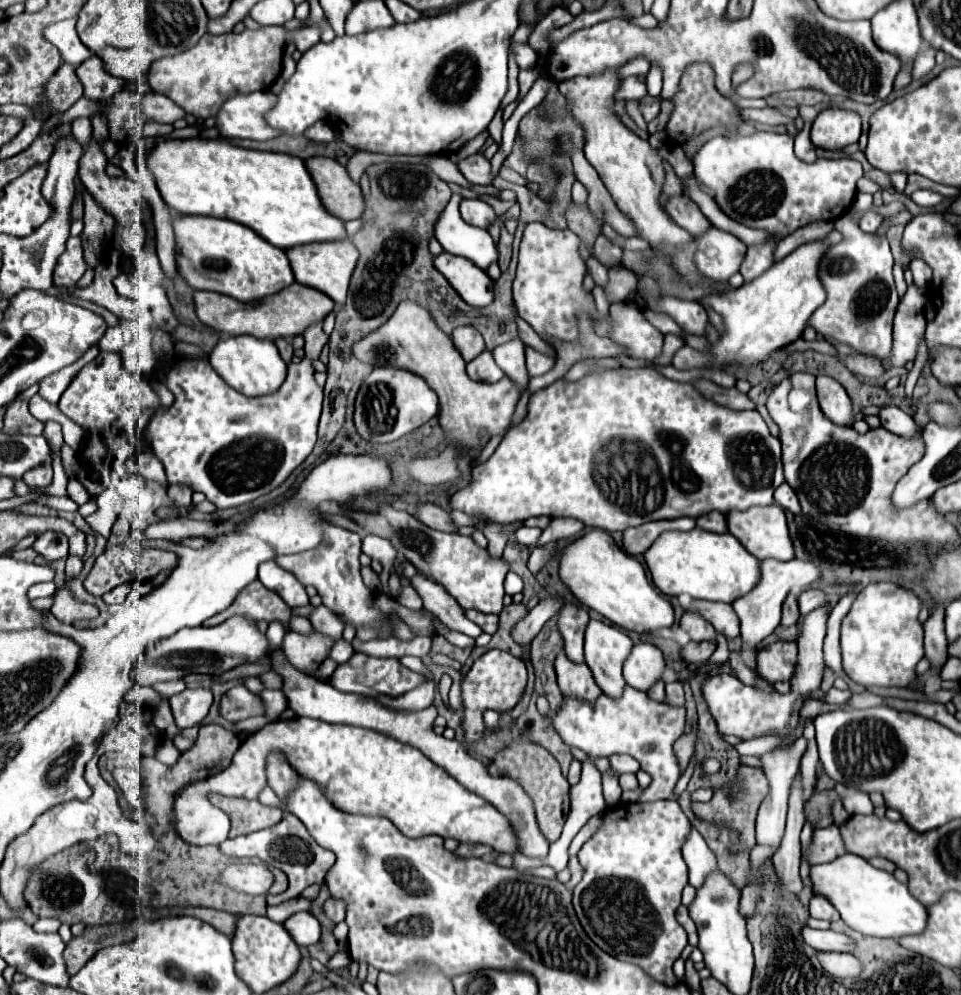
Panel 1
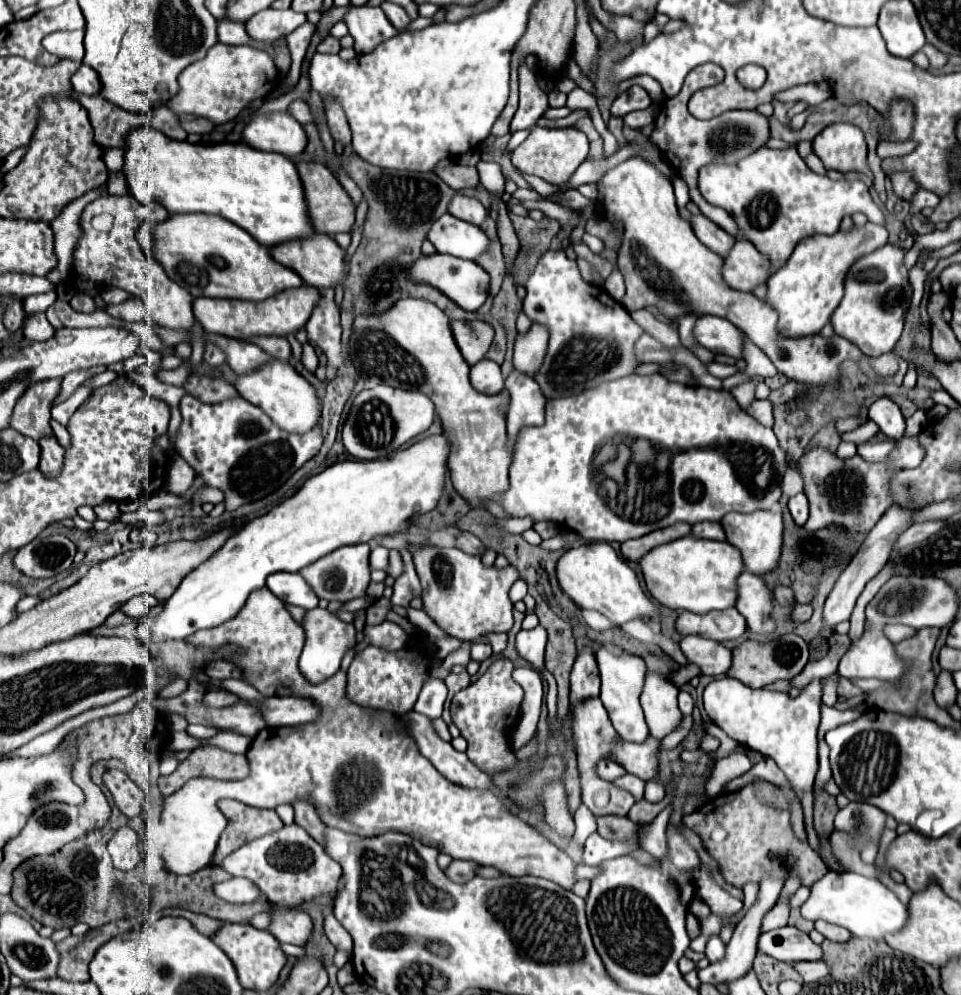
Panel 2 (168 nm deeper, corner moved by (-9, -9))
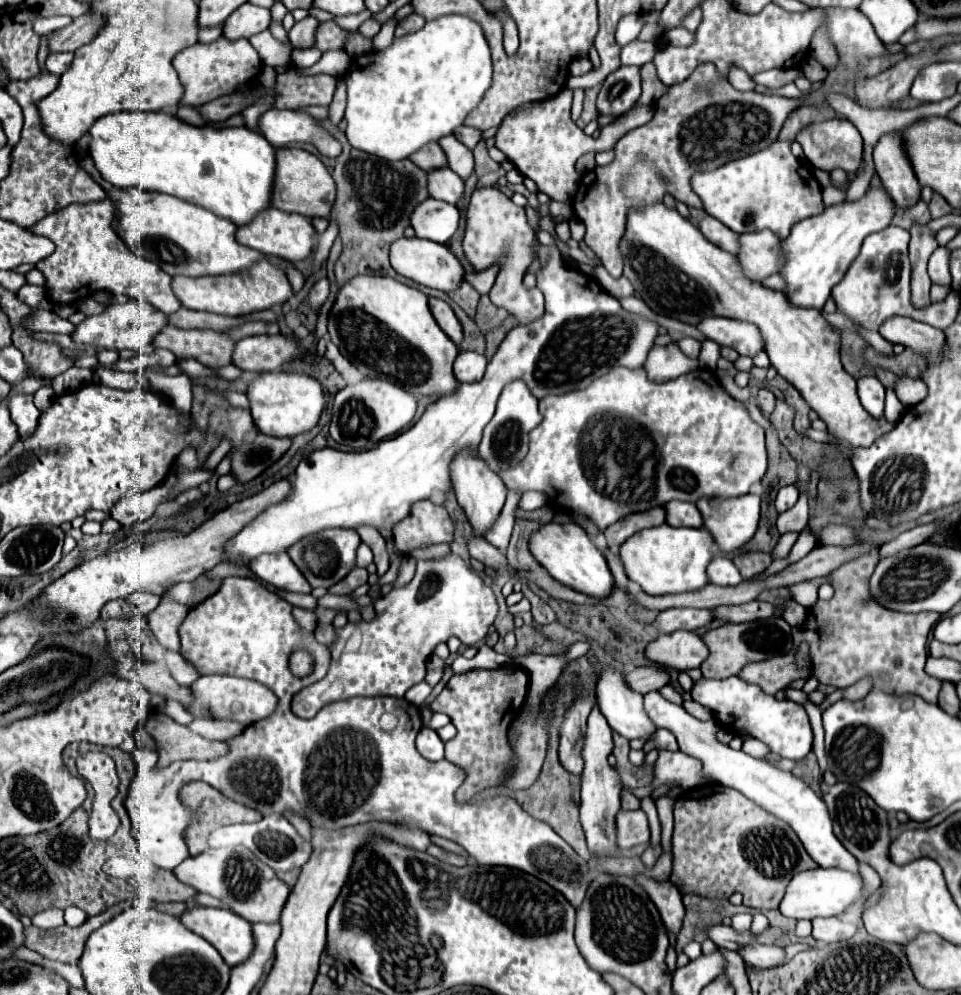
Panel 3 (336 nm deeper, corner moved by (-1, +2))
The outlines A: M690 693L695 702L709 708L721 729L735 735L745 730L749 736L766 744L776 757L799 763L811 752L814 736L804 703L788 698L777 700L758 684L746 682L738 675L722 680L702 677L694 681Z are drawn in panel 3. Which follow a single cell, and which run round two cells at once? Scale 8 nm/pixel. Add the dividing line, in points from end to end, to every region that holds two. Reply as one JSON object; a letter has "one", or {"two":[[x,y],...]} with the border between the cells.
{"A":"one"}

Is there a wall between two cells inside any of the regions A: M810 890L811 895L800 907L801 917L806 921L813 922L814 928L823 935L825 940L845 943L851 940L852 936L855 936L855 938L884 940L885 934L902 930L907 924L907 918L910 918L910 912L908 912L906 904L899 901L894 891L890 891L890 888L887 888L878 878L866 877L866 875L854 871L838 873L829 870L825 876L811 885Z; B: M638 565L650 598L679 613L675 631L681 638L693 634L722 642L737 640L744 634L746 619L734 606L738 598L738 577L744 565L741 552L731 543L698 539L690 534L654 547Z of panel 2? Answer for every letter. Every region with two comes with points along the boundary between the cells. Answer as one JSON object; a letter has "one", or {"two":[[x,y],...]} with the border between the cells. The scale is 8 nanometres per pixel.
{"A":{"two":[[814,924],[821,919],[842,926],[852,935]]},"B":{"two":[[734,606],[721,610],[709,610],[704,613],[691,610],[682,610],[679,613]]}}

